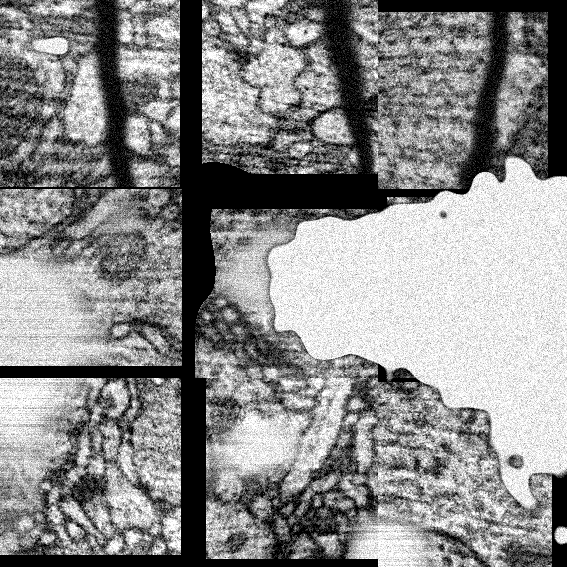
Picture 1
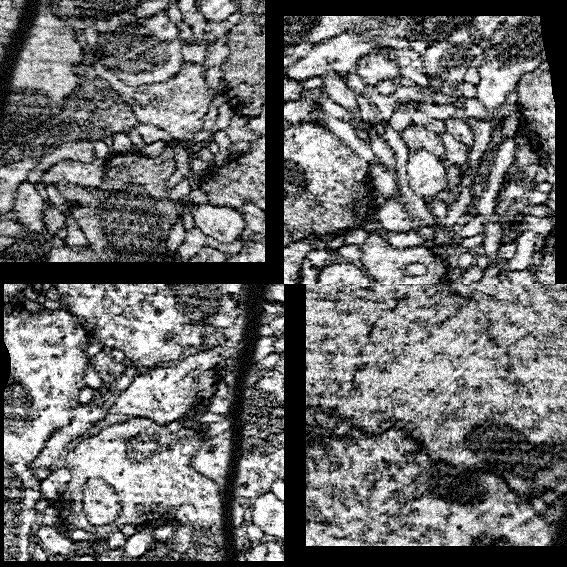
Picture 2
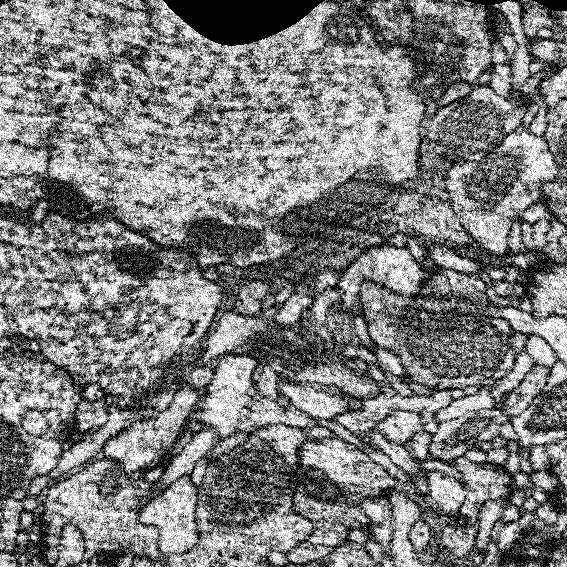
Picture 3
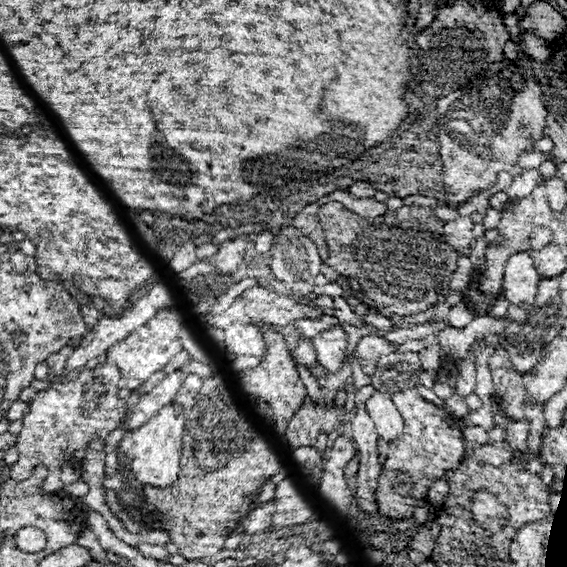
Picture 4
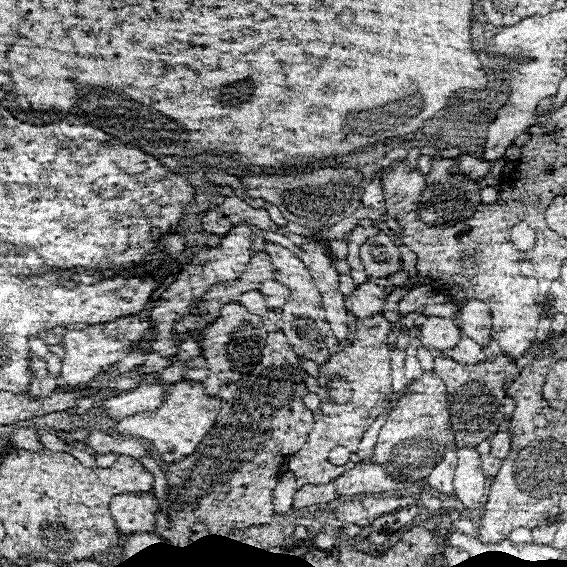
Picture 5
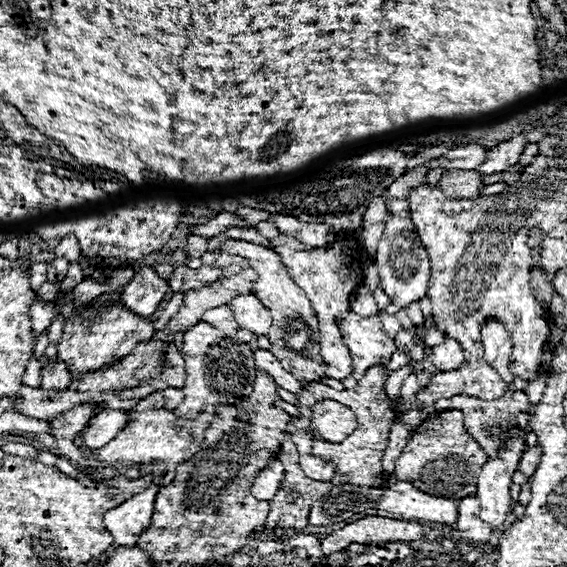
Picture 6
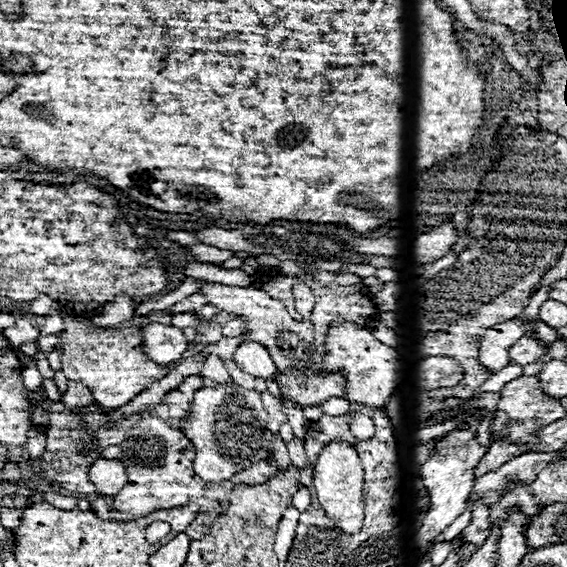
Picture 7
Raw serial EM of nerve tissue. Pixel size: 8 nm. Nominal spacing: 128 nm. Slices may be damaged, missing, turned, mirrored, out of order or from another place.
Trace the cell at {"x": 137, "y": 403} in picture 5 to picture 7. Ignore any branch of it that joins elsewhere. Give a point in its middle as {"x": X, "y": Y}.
{"x": 109, "y": 475}

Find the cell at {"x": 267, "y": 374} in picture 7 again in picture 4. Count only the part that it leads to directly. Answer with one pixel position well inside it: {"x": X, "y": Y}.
{"x": 245, "y": 339}

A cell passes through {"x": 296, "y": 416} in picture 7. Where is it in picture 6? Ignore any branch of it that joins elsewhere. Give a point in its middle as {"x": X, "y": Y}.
{"x": 295, "y": 347}

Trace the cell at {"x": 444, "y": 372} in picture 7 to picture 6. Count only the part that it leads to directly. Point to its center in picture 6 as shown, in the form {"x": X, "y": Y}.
{"x": 498, "y": 348}

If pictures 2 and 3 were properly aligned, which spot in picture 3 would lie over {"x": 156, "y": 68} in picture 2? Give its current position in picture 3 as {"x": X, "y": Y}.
{"x": 471, "y": 153}

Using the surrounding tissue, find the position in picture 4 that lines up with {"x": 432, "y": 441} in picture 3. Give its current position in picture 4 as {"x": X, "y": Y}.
{"x": 376, "y": 368}

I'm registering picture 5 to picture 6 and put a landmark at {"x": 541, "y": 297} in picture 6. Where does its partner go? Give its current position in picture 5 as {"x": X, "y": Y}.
{"x": 529, "y": 286}

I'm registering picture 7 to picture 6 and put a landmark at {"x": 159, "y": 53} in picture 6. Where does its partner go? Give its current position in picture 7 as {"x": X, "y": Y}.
{"x": 153, "y": 58}

